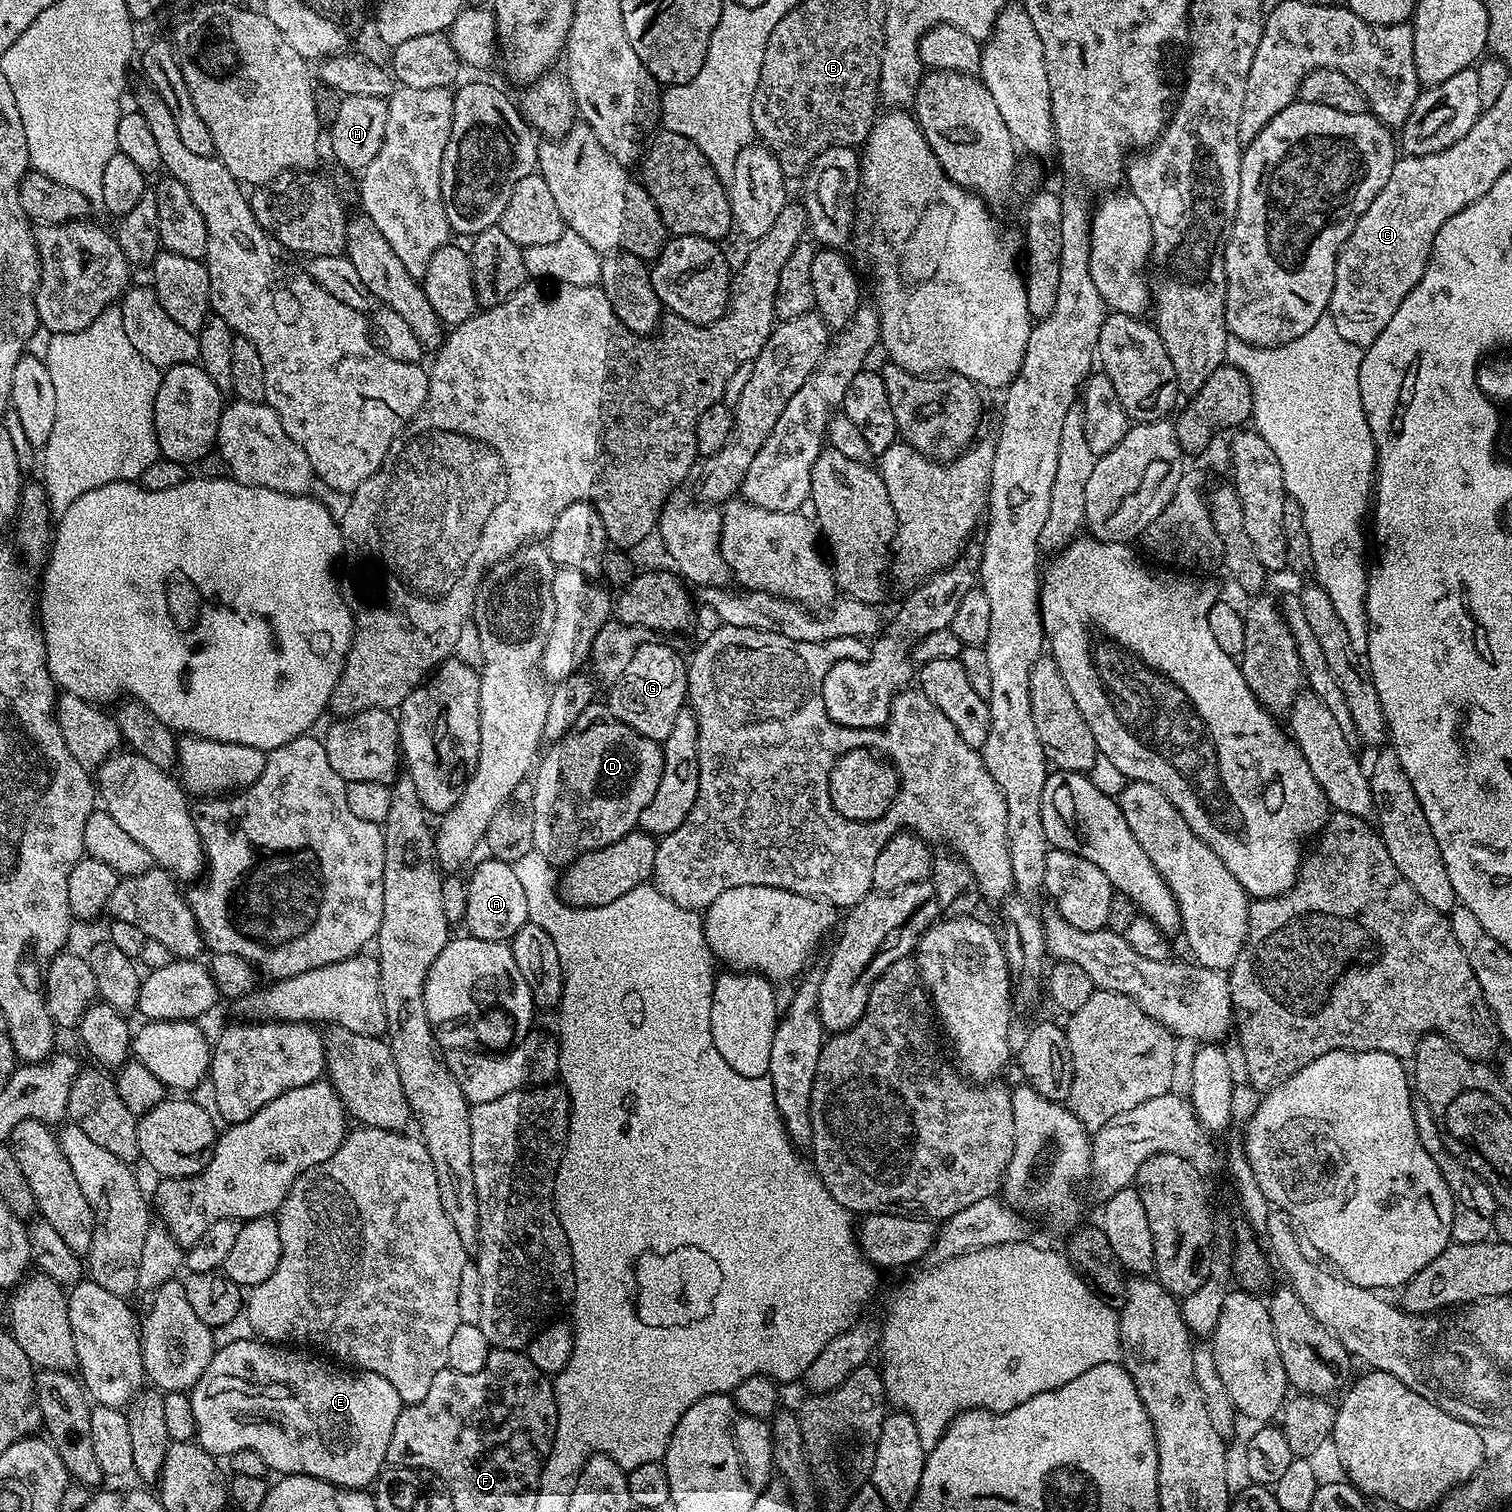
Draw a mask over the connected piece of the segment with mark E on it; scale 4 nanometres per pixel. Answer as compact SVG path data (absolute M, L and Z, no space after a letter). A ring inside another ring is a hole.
M259 1338L252 1340L232 1340L225 1348L217 1347L212 1353L212 1360L206 1366L202 1378L190 1389L192 1402L192 1417L196 1434L195 1443L207 1450L211 1456L227 1458L236 1452L250 1450L266 1462L266 1466L273 1473L280 1476L309 1476L330 1482L339 1488L367 1489L380 1475L386 1464L386 1450L390 1446L390 1434L394 1434L394 1422L398 1422L398 1414L401 1410L401 1402L398 1398L398 1390L386 1382L386 1378L378 1378L373 1372L362 1372L359 1370L341 1370L339 1367L327 1368L320 1360L312 1356L303 1356L303 1351L293 1350L288 1346L277 1346L271 1342L265 1342Z

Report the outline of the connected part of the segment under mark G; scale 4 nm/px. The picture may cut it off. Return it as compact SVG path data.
M646 640L635 651L634 658L630 660L626 674L611 685L606 703L615 717L626 722L636 733L642 734L651 740L663 743L670 736L671 727L686 702L688 691L688 671L685 657L681 657L672 647L658 642Z

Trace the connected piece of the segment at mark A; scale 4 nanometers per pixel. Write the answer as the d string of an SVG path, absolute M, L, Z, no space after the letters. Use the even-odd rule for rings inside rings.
M487 858L467 877L468 901L466 914L462 921L467 935L483 940L511 941L512 937L522 930L524 924L529 923L526 910L526 890L522 890L518 874L514 874L512 865Z

